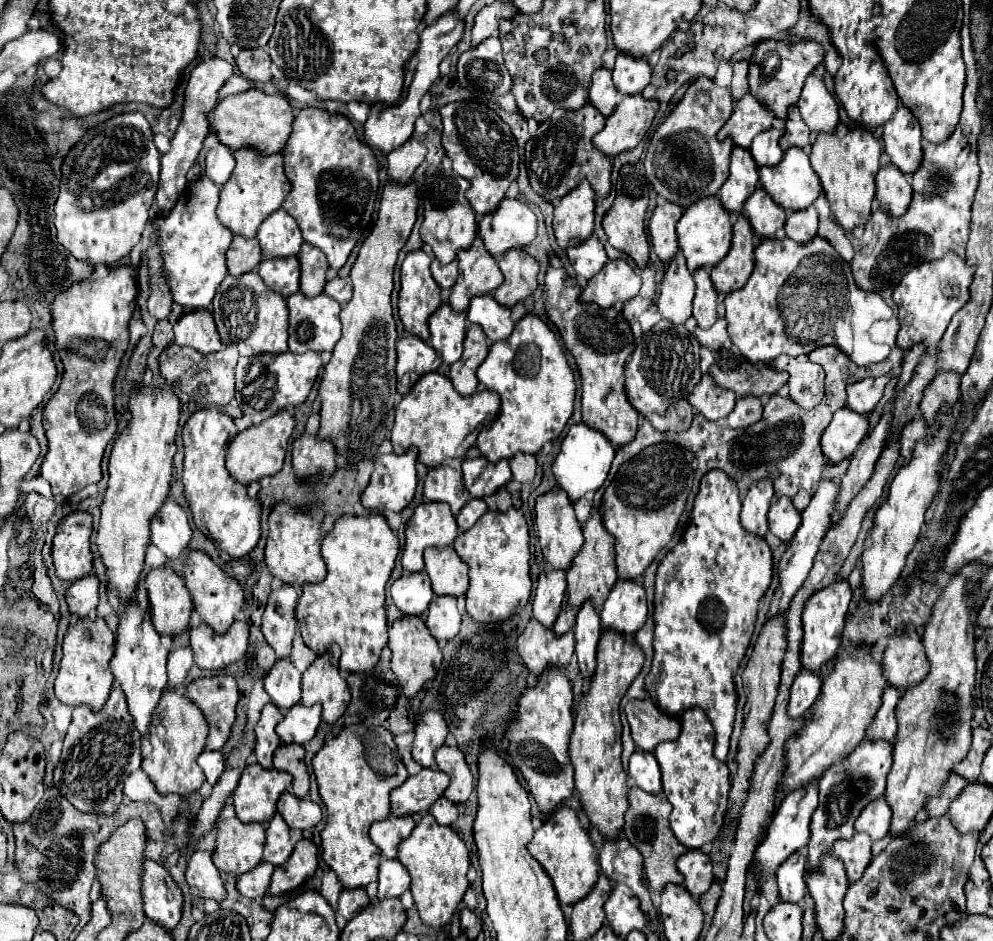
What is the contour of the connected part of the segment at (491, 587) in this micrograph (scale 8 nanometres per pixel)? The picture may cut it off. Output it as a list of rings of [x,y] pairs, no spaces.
[[[470,498],[464,504],[460,514],[456,516],[462,534],[454,540],[454,550],[470,568],[470,588],[466,592],[466,612],[476,622],[502,622],[510,618],[516,610],[524,608],[532,592],[530,530],[528,530],[522,510],[514,506],[508,508],[506,512],[492,512],[492,510],[486,512],[486,510],[488,506],[480,498]]]

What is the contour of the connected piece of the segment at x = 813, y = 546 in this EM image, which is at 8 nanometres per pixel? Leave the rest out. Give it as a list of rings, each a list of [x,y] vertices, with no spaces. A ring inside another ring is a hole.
[[[822,480],[808,504],[808,508],[802,512],[802,524],[800,528],[796,530],[792,542],[788,544],[788,550],[784,552],[784,556],[780,558],[780,564],[778,564],[778,590],[780,590],[780,604],[778,604],[778,614],[784,614],[790,606],[790,600],[792,596],[798,592],[798,588],[802,586],[802,582],[806,580],[810,568],[812,568],[812,562],[814,562],[814,556],[818,552],[818,546],[828,530],[828,524],[830,524],[830,514],[834,510],[834,502],[836,502],[836,490],[838,490],[838,482],[828,482],[828,480]]]

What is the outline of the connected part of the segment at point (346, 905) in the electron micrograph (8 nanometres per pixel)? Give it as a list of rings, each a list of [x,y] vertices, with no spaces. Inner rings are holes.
[[[352,724],[326,742],[312,758],[312,770],[328,814],[326,826],[320,832],[322,860],[336,872],[342,886],[350,888],[342,890],[338,900],[338,914],[350,920],[368,906],[370,900],[364,888],[378,878],[380,850],[368,838],[368,828],[390,814],[390,792],[408,778],[408,772],[392,736],[374,732],[364,724]]]

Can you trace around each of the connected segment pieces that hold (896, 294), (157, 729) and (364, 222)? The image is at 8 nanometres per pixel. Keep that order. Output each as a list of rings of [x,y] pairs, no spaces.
[[[954,252],[946,254],[942,260],[924,262],[912,268],[892,290],[892,300],[898,306],[898,320],[900,320],[900,332],[896,344],[902,350],[910,350],[914,344],[924,344],[926,348],[936,350],[948,322],[968,302],[970,280],[972,280],[972,266],[968,266],[964,258],[956,256]]]
[[[166,690],[152,714],[150,724],[150,742],[152,752],[142,760],[142,770],[150,776],[152,784],[156,786],[156,792],[166,794],[178,794],[182,798],[188,798],[190,794],[198,792],[204,784],[204,772],[196,764],[196,758],[204,750],[204,742],[208,736],[208,724],[204,722],[204,716],[188,698]]]
[[[302,108],[294,132],[280,152],[292,190],[282,208],[298,222],[304,242],[320,248],[330,268],[340,270],[370,226],[378,198],[378,162],[372,148],[358,140],[354,126],[340,112]]]

